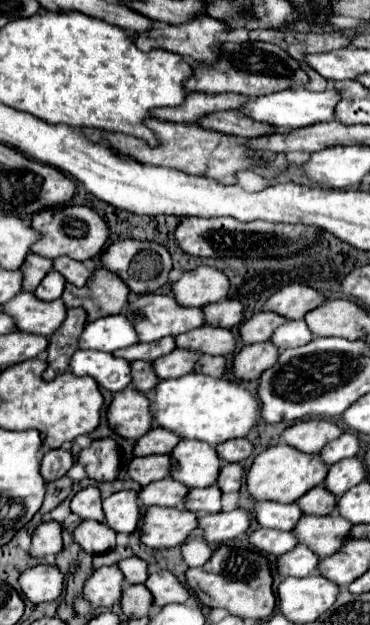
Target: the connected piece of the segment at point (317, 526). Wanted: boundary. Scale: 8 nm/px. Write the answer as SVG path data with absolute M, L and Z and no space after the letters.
M340 514L302 516L292 534L314 554L326 558L340 550L340 544L344 542L350 528L352 524L348 524L348 520L344 520Z

